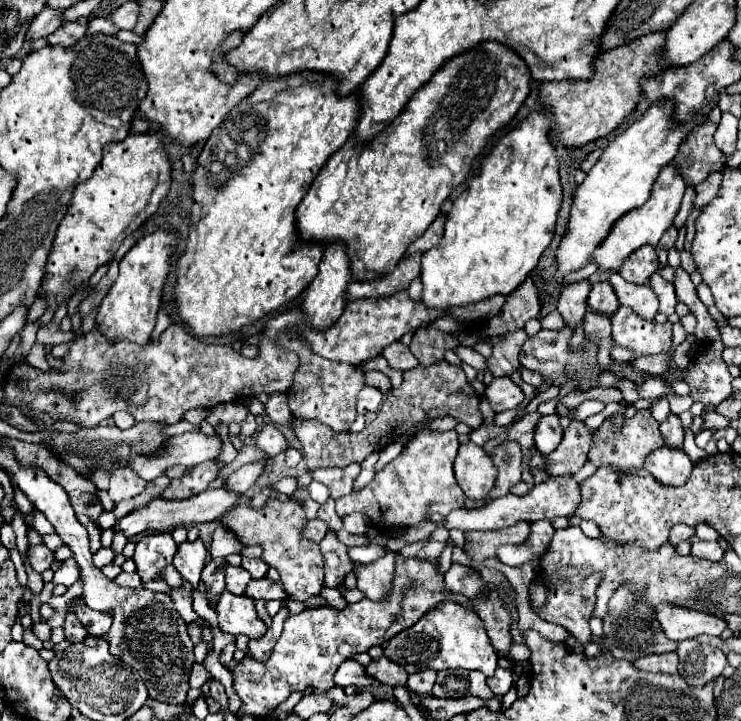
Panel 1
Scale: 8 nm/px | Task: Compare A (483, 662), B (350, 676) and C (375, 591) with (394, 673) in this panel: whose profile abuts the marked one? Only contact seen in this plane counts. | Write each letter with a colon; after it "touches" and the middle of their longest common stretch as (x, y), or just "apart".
A: touches (397, 662)
B: touches (372, 676)
C: apart

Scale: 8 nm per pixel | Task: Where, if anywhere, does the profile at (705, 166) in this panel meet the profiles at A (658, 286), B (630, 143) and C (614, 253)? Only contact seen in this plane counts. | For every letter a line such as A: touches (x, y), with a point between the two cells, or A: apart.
A: apart
B: touches (681, 142)
C: touches (681, 173)

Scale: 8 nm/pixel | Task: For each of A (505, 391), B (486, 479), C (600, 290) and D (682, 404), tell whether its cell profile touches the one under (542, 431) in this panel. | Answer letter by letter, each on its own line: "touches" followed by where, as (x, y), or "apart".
A: apart
B: apart
C: apart
D: apart

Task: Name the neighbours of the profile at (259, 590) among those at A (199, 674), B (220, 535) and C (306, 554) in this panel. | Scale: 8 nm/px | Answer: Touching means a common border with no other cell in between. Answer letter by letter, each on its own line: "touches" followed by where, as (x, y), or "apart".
A: apart
B: apart
C: touches (284, 589)

